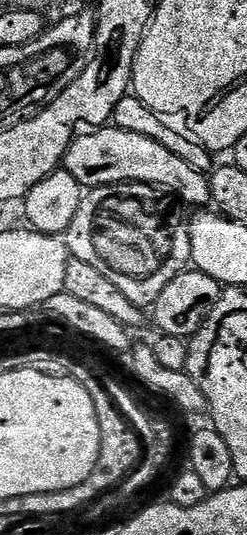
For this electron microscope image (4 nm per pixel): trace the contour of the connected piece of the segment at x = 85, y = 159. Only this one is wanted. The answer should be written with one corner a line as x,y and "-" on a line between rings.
114,125
76,134
65,153
62,166
85,189
108,187
114,183
147,183
150,187
170,193
188,208
195,207
191,209
203,209
211,203
208,172
193,169
193,165
181,161
177,153
169,153
165,145
157,145
157,141
149,141
149,137
141,137
141,133
129,133

